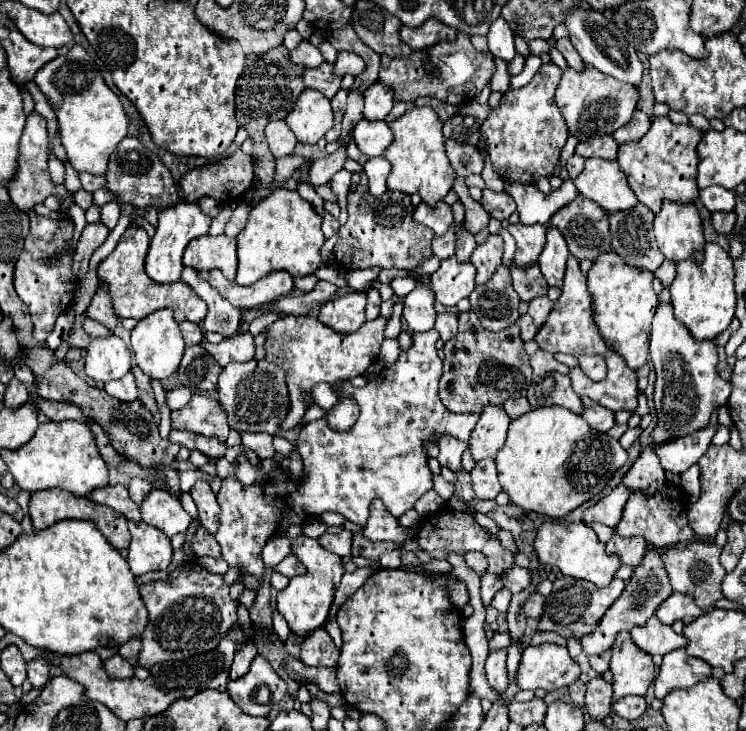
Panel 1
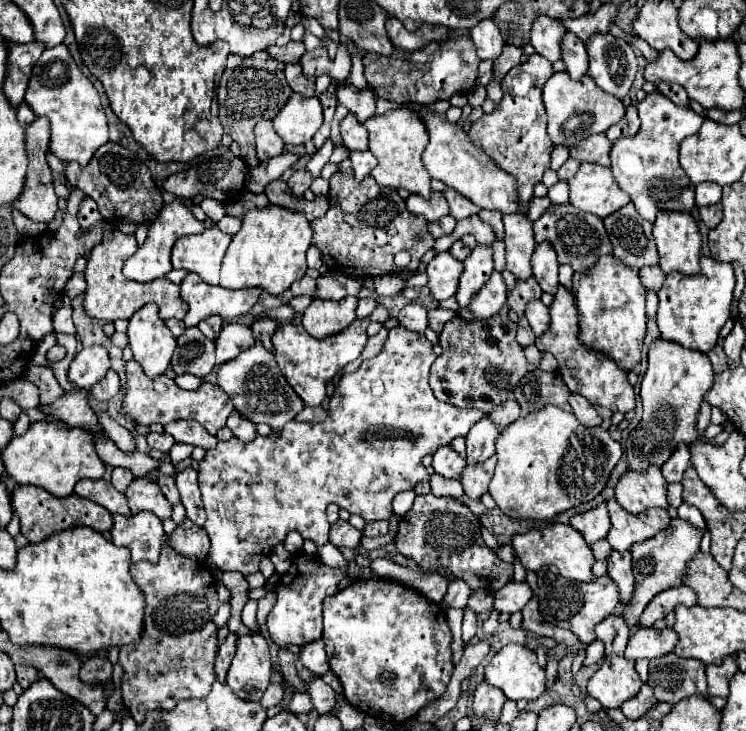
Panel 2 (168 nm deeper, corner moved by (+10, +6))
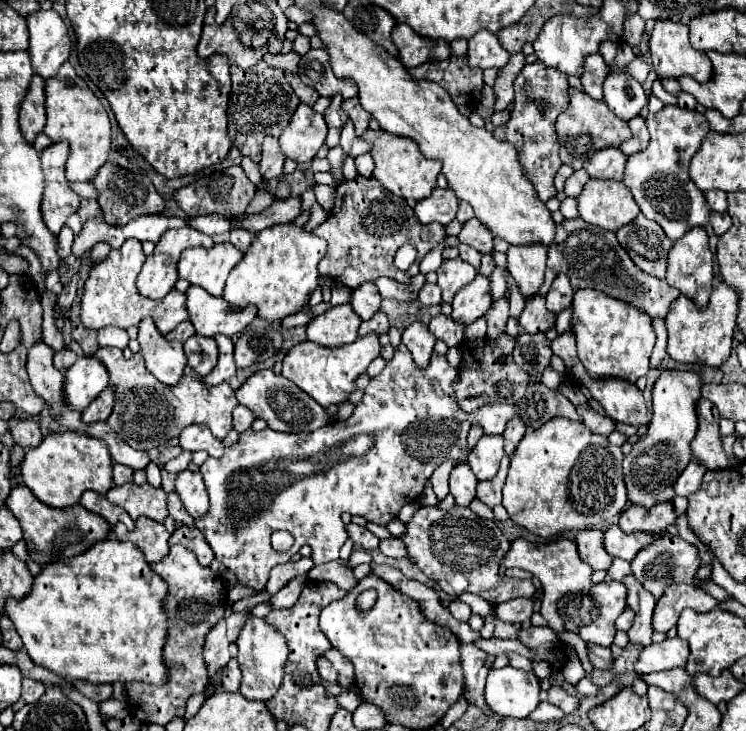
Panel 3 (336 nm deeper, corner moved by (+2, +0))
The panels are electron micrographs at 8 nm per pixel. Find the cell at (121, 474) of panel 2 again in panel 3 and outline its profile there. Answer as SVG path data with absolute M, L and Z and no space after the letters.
M114 464L114 484L128 484L128 482L132 482L132 470L130 468L126 468L126 466L122 466L122 464Z

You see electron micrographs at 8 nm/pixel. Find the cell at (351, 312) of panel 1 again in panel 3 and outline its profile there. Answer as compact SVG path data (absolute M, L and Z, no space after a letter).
M332 306L326 314L316 316L308 328L308 340L324 346L352 344L358 338L362 318L352 310L352 306Z

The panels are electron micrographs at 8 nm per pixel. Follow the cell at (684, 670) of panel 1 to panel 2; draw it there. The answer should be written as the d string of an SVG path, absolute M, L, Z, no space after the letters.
M674 652L650 660L648 684L656 700L668 704L676 704L692 694L708 696L704 664L694 658L680 658Z

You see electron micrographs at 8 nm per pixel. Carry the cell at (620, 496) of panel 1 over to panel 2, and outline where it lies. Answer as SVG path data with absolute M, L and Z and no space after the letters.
M606 502L598 504L596 508L592 508L588 512L574 514L570 518L570 526L576 528L578 532L582 532L582 536L588 544L604 538L610 530L610 514L608 514L608 508L606 508Z

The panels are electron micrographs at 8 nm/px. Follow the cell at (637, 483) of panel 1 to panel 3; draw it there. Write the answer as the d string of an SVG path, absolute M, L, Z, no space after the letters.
M662 502L654 506L654 510L642 510L640 506L626 506L626 510L620 514L618 526L626 532L646 532L664 536L666 528L676 522L676 512L672 502Z

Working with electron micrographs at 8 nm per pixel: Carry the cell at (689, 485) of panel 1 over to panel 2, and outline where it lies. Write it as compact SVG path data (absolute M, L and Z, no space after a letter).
M682 502L682 504L678 507L677 512L679 518L688 520L688 522L694 524L694 526L700 528L700 530L702 530L702 533L706 532L707 528L705 521L702 514L696 507Z

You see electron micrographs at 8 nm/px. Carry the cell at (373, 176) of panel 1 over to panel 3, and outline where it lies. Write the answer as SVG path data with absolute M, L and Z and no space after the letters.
M362 154L356 158L356 170L360 176L364 178L370 178L372 176L372 168L374 168L374 160L370 154Z

